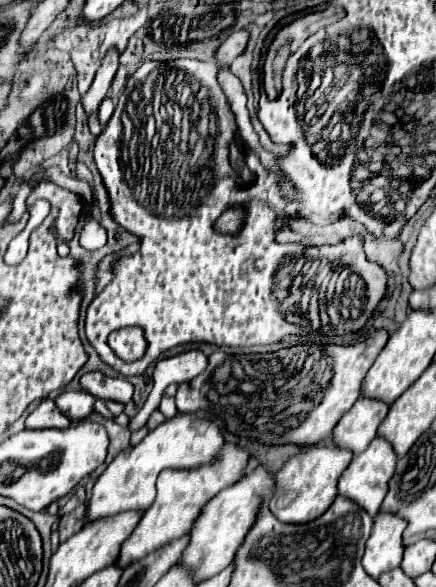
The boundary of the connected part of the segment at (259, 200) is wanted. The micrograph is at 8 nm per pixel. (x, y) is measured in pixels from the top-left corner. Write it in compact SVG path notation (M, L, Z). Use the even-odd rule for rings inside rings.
M174 60L174 62L144 62L126 82L126 88L124 92L120 94L120 102L110 118L110 122L106 124L106 128L102 130L102 134L96 138L96 144L94 144L94 158L96 158L96 168L102 176L102 182L106 186L106 192L108 192L108 200L110 200L110 214L116 218L116 222L126 228L128 232L132 232L134 236L140 238L140 250L130 256L128 260L120 260L120 264L116 266L116 276L114 280L92 300L90 308L88 308L88 314L86 314L86 336L90 340L90 344L98 350L98 354L102 356L104 362L108 362L110 366L114 366L120 374L124 376L136 376L136 374L142 374L146 368L148 368L148 360L154 362L162 352L166 352L168 348L174 348L178 344L186 344L186 342L208 342L208 344L216 344L216 346L254 346L254 344L274 344L278 340L282 340L284 336L292 334L292 324L284 320L284 316L278 312L278 300L272 296L272 288L274 288L274 272L276 268L284 262L284 258L291 252L288 252L288 246L280 246L279 243L274 242L274 224L276 220L282 220L282 214L286 216L286 200L282 198L282 192L280 192L280 178L270 172L264 164L248 164L252 174L254 174L254 182L252 184L246 184L230 166L230 160L228 160L228 144L230 140L236 140L238 138L238 126L234 122L234 114L230 110L230 104L218 84L218 78L216 78L218 70L212 62L200 62L200 60ZM170 132L176 132L180 136L182 142L188 142L188 152L190 156L188 158L194 158L196 154L196 160L198 166L194 166L194 162L170 162L170 158L176 154L178 146L174 146L174 140L170 140ZM236 204L244 204L246 212L246 218L244 218L244 224L240 228L240 232L234 236L234 234L220 234L218 230L214 230L214 222L220 218L220 214L230 208L230 206L236 206ZM258 260L264 260L264 266L262 268L256 268L254 262ZM126 326L140 326L144 330L144 336L146 336L146 342L148 342L148 348L146 348L146 354L142 360L138 362L122 362L122 360L116 360L116 354L110 350L108 346L108 336L110 332L114 330L120 330L120 328L126 328Z

